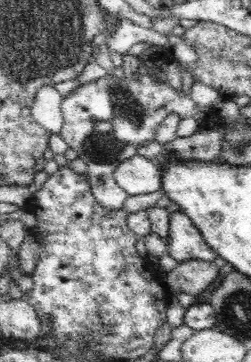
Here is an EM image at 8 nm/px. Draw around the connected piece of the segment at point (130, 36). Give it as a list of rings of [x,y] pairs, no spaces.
[[[122,19],[122,23],[118,23],[118,31],[114,31],[106,39],[110,51],[117,52],[125,56],[135,43],[146,42],[150,46],[167,47],[169,37],[153,28],[139,26],[130,19]]]

